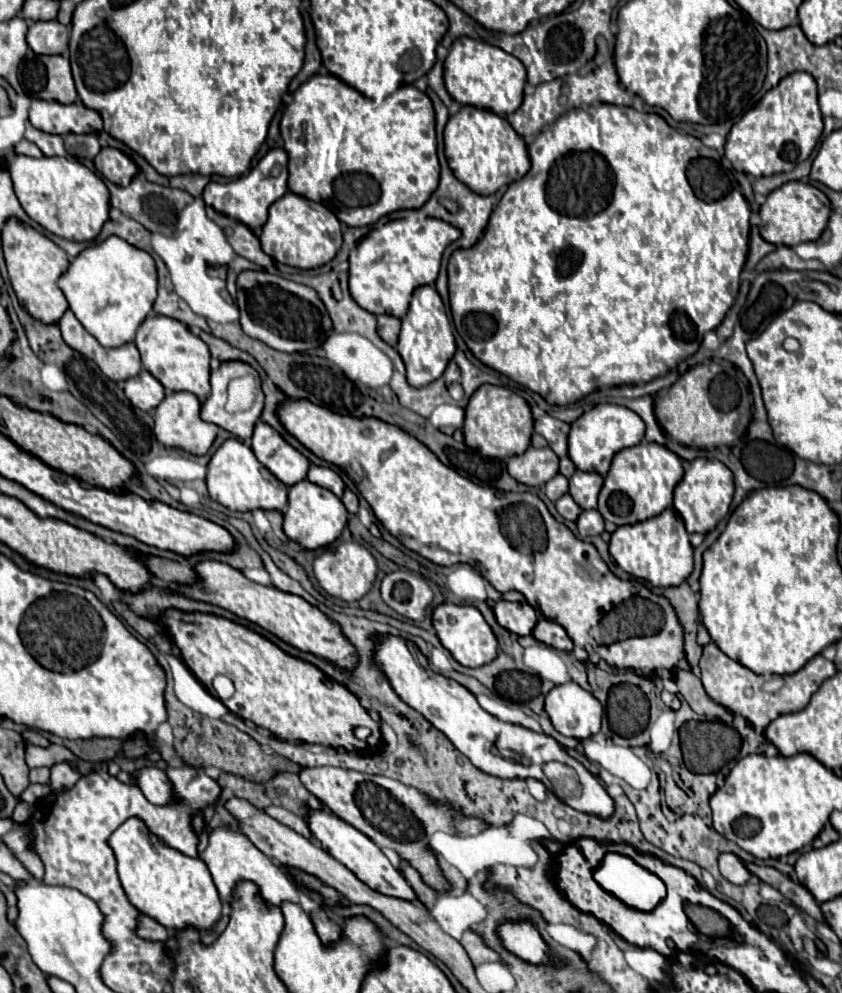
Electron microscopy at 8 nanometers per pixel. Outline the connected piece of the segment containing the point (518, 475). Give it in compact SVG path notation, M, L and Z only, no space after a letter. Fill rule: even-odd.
M529 446L523 454L509 458L507 472L517 482L539 488L559 472L559 458L551 448Z

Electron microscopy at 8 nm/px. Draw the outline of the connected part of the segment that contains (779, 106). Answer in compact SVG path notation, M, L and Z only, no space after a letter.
M795 72L771 88L729 132L725 156L733 168L755 178L791 172L809 158L823 132L823 116L817 104L817 86L811 74Z

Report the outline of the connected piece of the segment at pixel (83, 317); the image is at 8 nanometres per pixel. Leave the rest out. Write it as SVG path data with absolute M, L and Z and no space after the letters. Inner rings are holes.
M111 234L103 242L97 242L85 250L81 250L69 268L59 278L59 288L69 300L69 308L75 318L85 326L85 330L99 340L101 346L117 348L121 344L135 340L135 330L143 322L143 318L153 310L153 302L157 298L157 270L149 252L129 244L127 240Z

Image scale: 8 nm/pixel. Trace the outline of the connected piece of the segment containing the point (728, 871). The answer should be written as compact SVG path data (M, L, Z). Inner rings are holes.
M721 854L719 856L719 870L729 882L739 884L739 886L747 884L747 880L751 878L751 872L745 868L745 864L735 854Z

